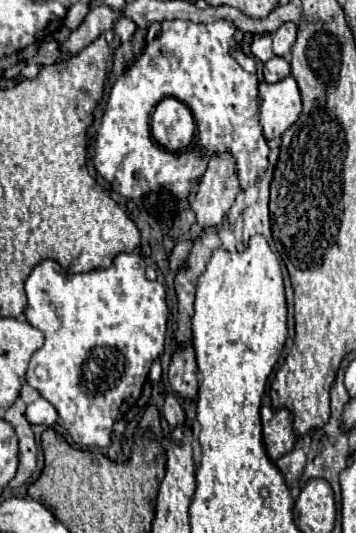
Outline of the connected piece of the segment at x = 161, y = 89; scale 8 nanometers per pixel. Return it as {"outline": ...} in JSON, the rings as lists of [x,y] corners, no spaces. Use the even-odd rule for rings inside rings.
{"outline":[[[220,19],[214,23],[192,23],[192,21],[162,21],[160,35],[146,43],[142,53],[134,59],[134,63],[114,81],[108,101],[102,113],[100,127],[94,135],[94,157],[92,165],[102,175],[112,191],[120,193],[126,199],[140,199],[148,195],[150,191],[166,189],[176,199],[188,199],[194,187],[202,181],[202,175],[208,169],[210,157],[220,153],[230,153],[236,159],[236,177],[240,181],[240,189],[248,189],[256,185],[268,167],[268,153],[270,147],[266,143],[266,137],[262,133],[262,125],[258,119],[258,79],[256,75],[246,73],[236,59],[232,57],[232,51],[242,51],[242,43],[234,39],[236,25],[232,21]],[[164,97],[176,97],[178,101],[186,103],[192,109],[192,115],[196,119],[198,127],[198,139],[194,145],[190,145],[184,151],[172,153],[156,145],[150,137],[150,117],[154,107]]]}

